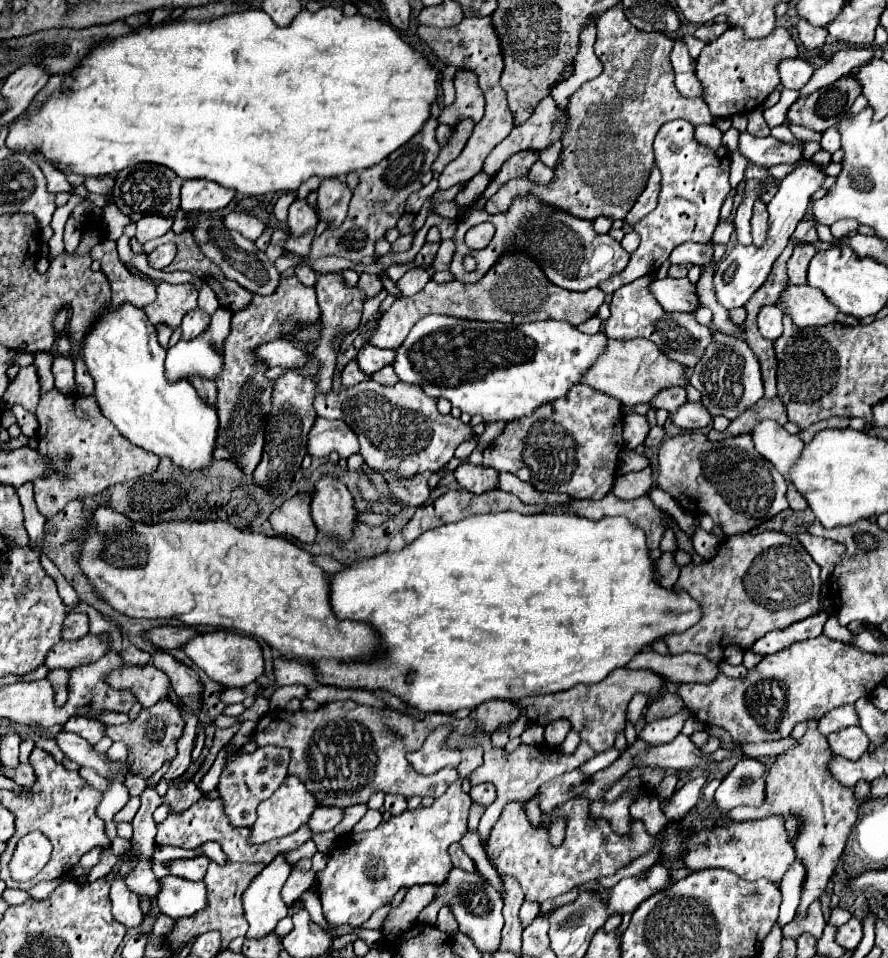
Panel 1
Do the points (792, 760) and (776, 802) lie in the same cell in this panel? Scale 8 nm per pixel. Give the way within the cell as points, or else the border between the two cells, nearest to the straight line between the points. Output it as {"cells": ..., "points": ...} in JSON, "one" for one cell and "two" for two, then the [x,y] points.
{"cells":"one","points":[[786,793]]}

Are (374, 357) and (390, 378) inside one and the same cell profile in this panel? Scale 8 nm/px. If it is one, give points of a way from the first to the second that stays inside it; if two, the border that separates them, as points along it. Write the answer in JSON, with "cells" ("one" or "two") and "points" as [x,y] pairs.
{"cells":"two","points":[[372,375],[378,372],[378,370],[384,368],[384,366],[393,365]]}

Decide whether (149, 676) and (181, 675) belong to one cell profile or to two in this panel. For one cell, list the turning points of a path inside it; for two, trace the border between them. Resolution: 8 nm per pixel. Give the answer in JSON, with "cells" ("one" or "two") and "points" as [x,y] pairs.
{"cells":"two","points":[[150,662],[156,668],[163,670],[168,675],[168,678],[171,682],[171,688]]}

